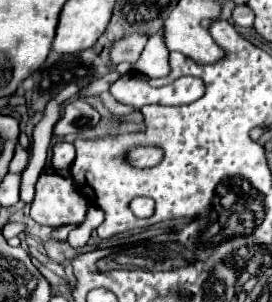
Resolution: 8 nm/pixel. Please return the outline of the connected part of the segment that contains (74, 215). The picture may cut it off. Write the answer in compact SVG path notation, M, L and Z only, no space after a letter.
M40 177L30 217L40 225L64 227L80 225L86 219L90 201L76 193L74 183L62 183L60 177Z

